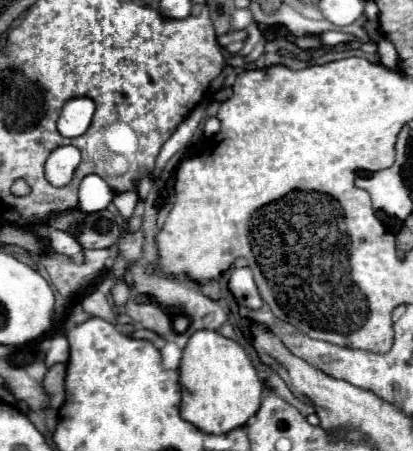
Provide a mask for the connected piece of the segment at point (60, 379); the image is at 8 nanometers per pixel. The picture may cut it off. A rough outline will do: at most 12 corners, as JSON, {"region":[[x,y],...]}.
{"region":[[54,364],[42,382],[50,408],[64,402],[66,364]]}

